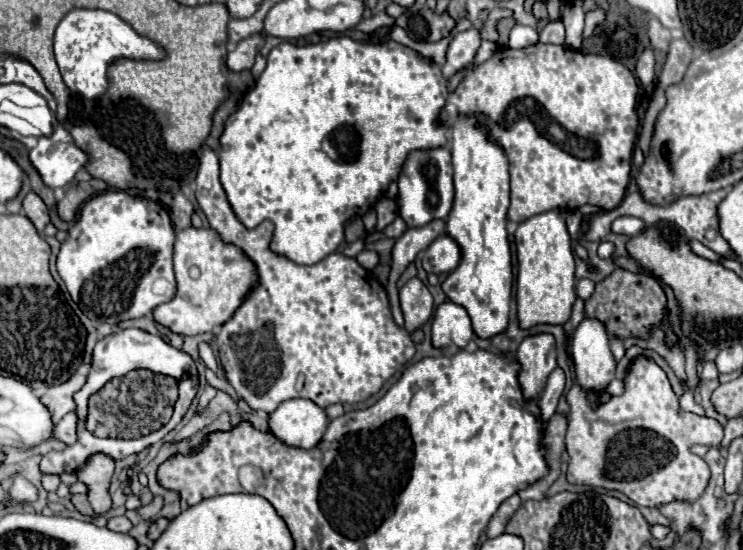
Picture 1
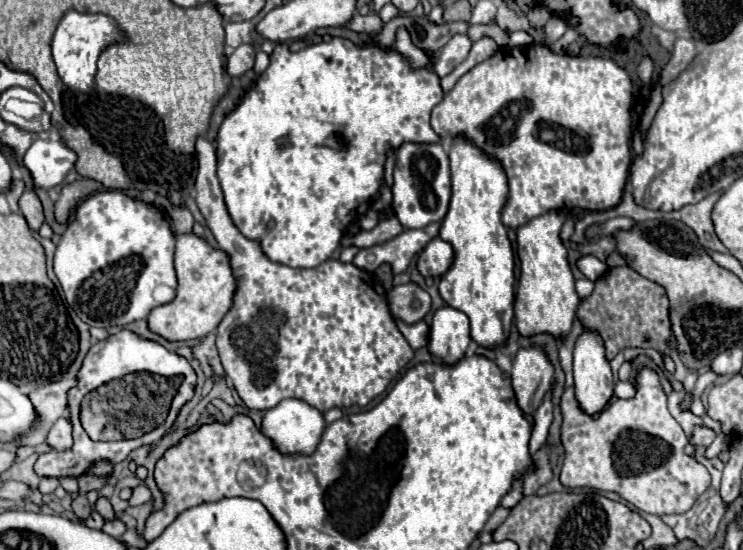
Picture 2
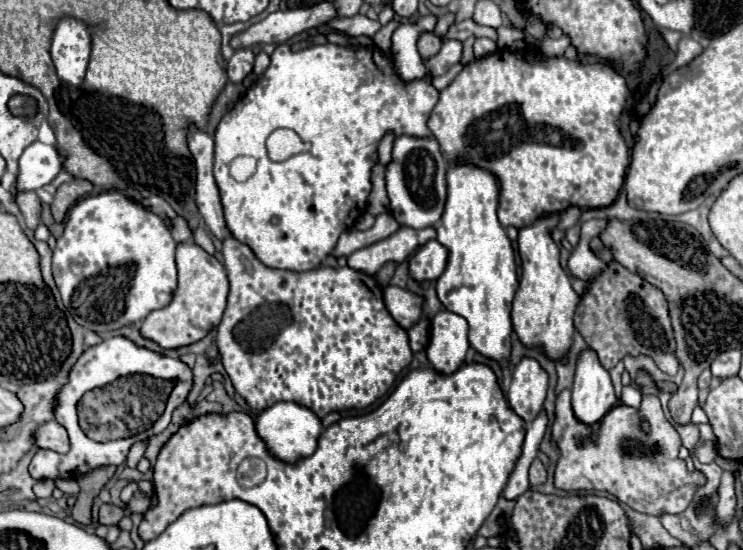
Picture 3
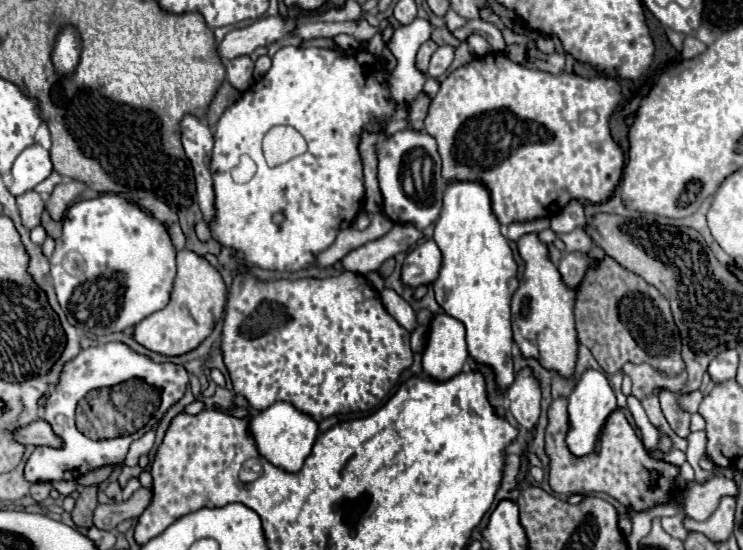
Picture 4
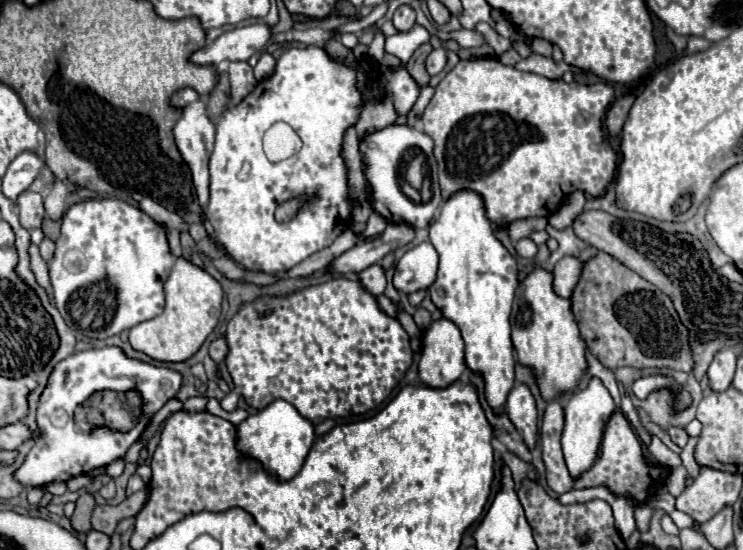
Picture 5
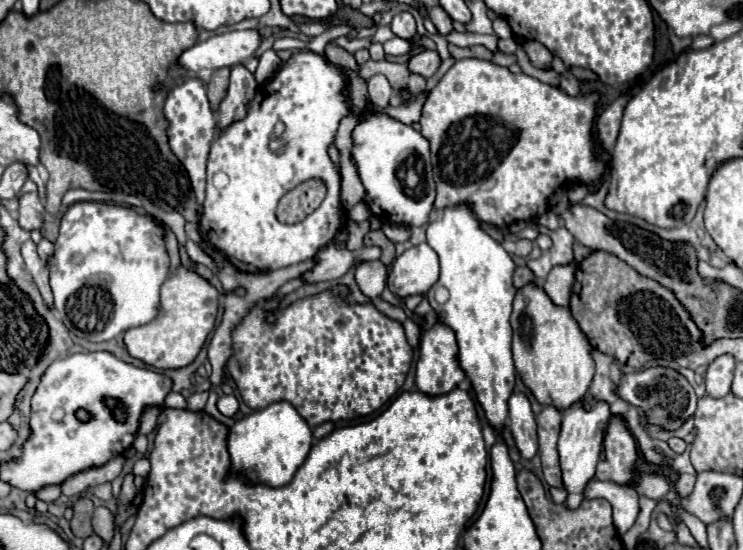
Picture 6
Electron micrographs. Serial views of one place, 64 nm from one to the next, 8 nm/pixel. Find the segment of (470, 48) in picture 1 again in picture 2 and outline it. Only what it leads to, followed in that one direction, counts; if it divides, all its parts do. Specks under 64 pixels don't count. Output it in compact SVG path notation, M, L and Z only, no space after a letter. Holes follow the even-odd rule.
M466 34L452 36L452 40L436 54L436 58L432 58L432 70L440 78L450 74L454 70L454 66L458 66L468 56L470 46L472 46L472 42L468 40Z

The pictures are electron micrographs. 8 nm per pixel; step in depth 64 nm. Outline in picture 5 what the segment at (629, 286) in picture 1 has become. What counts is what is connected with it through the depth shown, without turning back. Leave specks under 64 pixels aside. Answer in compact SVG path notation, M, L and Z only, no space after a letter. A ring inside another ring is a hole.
M598 252L584 262L570 302L588 350L610 370L618 366L670 366L684 372L692 370L694 360L688 344L688 328L680 324L672 300L614 256Z

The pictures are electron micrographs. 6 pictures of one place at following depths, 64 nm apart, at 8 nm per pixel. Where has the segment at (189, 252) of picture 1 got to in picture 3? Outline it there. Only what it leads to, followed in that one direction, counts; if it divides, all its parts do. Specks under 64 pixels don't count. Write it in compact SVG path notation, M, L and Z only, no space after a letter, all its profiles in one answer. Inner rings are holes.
M178 244L176 266L178 288L174 290L172 302L160 310L150 312L140 326L140 334L164 350L176 350L202 340L212 328L220 324L228 296L228 276L224 266L214 256L208 256L198 244Z

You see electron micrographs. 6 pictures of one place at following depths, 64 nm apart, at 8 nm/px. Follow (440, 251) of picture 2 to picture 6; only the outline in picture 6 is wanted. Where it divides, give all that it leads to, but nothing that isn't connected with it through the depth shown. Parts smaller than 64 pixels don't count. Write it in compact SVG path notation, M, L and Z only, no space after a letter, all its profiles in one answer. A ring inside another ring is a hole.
M418 244L400 254L388 274L388 290L400 298L426 294L440 276L440 264L436 252L426 244Z

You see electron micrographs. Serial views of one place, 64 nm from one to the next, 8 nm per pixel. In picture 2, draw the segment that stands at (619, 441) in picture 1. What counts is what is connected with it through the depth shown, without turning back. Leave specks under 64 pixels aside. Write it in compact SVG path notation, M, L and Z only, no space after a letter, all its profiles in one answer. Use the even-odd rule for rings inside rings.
M654 370L640 372L638 392L632 400L616 398L596 418L580 410L574 400L574 388L564 390L560 410L560 440L564 446L564 464L560 470L562 486L616 492L640 512L656 516L686 512L710 486L708 470L684 454L684 446L690 440L670 416L666 394L660 390L660 376ZM696 428L696 432L694 432L694 436L692 436L692 442L694 444L700 444L700 446L708 446L710 442L714 440L714 432L712 430L708 430L708 428Z

